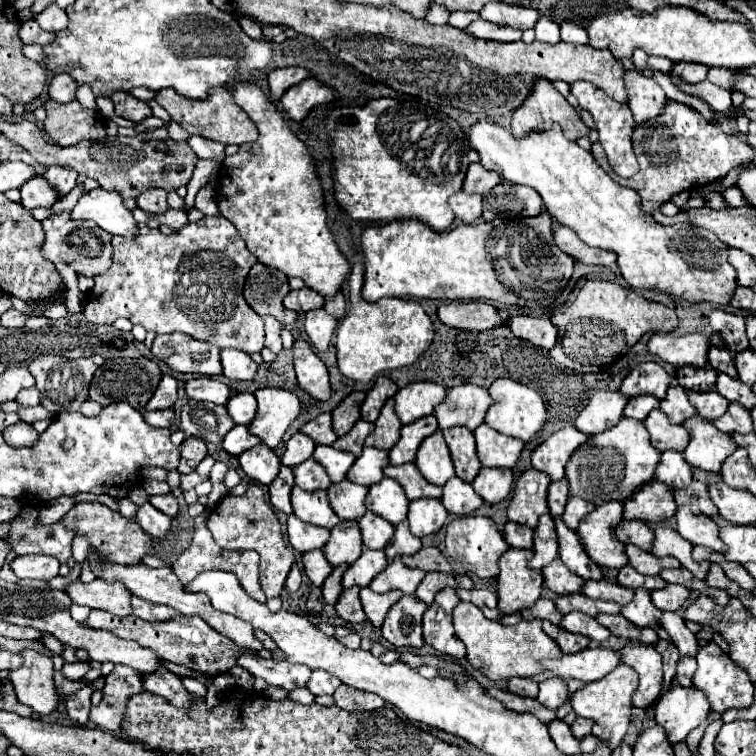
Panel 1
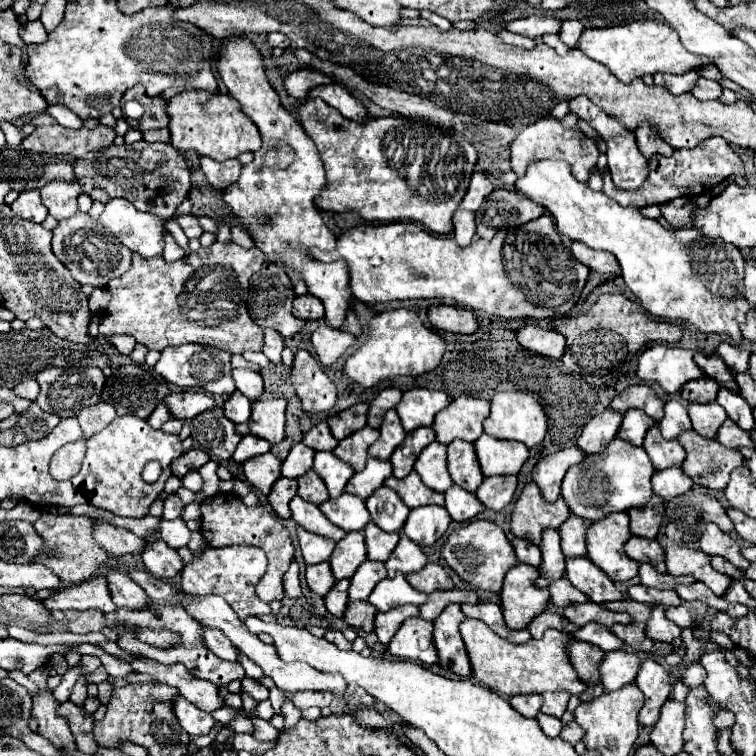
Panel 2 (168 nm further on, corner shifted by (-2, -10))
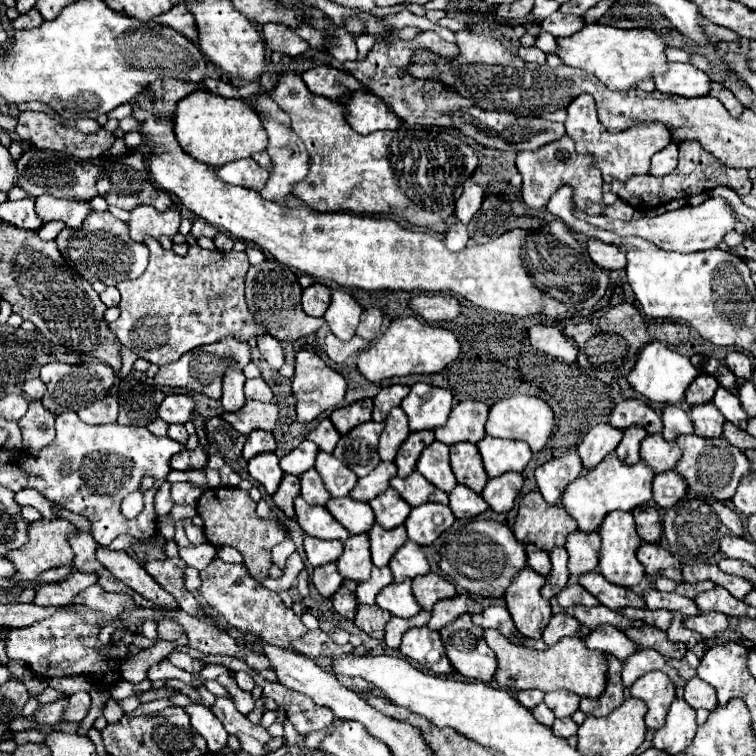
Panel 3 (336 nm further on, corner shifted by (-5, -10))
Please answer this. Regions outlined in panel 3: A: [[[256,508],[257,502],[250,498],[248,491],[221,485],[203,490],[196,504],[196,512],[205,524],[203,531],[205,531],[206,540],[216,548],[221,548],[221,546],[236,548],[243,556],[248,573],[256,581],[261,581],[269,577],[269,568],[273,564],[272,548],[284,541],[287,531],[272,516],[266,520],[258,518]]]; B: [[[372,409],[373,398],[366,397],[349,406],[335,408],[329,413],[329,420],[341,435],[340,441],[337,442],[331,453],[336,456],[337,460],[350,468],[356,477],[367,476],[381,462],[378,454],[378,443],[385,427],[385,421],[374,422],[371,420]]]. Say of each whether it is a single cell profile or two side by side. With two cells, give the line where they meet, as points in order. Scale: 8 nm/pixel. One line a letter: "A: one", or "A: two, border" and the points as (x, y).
A: one
B: two, border (370, 419), (354, 426), (341, 435)

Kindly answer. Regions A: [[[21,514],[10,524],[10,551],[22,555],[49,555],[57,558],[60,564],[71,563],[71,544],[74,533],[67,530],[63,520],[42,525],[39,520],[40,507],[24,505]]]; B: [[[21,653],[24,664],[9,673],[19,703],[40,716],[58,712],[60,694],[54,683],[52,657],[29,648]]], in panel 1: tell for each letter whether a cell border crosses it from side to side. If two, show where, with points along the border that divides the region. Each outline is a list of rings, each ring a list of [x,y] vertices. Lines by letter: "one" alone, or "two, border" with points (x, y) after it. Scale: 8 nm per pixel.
A: one
B: one

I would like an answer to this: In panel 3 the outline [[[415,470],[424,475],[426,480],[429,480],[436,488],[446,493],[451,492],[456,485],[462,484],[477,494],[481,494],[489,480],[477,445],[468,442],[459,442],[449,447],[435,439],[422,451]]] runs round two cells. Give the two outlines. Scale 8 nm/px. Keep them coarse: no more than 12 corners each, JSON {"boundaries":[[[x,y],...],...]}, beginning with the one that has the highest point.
{"boundaries":[[[436,439],[415,470],[443,492],[458,485],[449,446]],[[477,445],[450,446],[458,484],[481,494],[489,476]]]}

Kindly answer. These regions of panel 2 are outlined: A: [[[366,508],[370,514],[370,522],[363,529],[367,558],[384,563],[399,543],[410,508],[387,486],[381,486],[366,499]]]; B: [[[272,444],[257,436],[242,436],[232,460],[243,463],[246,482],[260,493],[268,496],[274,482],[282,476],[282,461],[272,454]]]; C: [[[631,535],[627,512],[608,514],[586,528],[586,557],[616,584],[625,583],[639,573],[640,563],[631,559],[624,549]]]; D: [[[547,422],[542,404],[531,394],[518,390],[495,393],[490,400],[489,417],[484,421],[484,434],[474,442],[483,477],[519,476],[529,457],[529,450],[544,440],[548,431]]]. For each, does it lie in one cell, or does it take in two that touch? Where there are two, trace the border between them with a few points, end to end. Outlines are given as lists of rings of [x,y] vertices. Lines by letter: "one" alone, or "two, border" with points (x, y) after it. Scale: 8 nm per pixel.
A: two, border (370, 521), (373, 521), (385, 531), (397, 531), (399, 533)
B: two, border (270, 451), (249, 457), (243, 463)
C: one
D: two, border (484, 434), (501, 439), (513, 439), (530, 448)

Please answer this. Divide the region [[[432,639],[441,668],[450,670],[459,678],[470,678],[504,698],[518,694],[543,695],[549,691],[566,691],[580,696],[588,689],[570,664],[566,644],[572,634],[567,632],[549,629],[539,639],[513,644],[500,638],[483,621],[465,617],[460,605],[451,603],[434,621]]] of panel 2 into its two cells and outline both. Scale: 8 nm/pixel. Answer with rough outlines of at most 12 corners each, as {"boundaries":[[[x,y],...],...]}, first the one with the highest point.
{"boundaries":[[[448,604],[434,621],[439,666],[459,678],[472,668],[459,632],[460,605]],[[481,620],[459,624],[470,679],[501,697],[587,685],[572,634],[513,644]]]}

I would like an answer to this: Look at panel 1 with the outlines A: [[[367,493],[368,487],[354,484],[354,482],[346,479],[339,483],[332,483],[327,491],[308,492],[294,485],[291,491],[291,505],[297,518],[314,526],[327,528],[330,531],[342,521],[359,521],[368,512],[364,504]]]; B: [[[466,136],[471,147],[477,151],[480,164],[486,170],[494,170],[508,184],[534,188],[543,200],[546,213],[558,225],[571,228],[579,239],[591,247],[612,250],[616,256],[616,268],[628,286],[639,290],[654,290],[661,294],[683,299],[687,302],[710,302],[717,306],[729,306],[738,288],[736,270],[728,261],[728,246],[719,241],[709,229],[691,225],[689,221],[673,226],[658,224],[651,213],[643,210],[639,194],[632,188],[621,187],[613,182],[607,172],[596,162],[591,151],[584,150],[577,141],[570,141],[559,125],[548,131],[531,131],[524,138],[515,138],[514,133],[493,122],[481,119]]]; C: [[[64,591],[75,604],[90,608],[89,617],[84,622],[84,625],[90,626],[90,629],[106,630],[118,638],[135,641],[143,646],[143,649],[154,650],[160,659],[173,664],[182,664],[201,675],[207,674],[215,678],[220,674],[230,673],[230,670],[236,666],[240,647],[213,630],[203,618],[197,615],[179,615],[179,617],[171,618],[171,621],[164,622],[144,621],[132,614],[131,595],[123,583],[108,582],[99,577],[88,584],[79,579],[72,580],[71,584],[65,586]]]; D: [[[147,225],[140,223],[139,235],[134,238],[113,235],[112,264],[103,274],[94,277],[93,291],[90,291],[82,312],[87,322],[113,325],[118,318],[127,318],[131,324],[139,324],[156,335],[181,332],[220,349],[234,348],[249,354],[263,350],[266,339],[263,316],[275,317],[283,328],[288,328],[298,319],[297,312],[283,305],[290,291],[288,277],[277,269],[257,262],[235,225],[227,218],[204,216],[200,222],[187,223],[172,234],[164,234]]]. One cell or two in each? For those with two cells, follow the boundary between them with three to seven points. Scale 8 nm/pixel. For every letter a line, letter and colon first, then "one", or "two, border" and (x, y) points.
A: two, border (327, 491), (326, 498), (328, 504), (341, 521)
B: one
C: two, border (90, 609), (104, 609), (120, 616), (126, 616), (131, 613)
D: two, border (257, 262), (246, 275), (242, 293), (246, 303), (261, 317)

